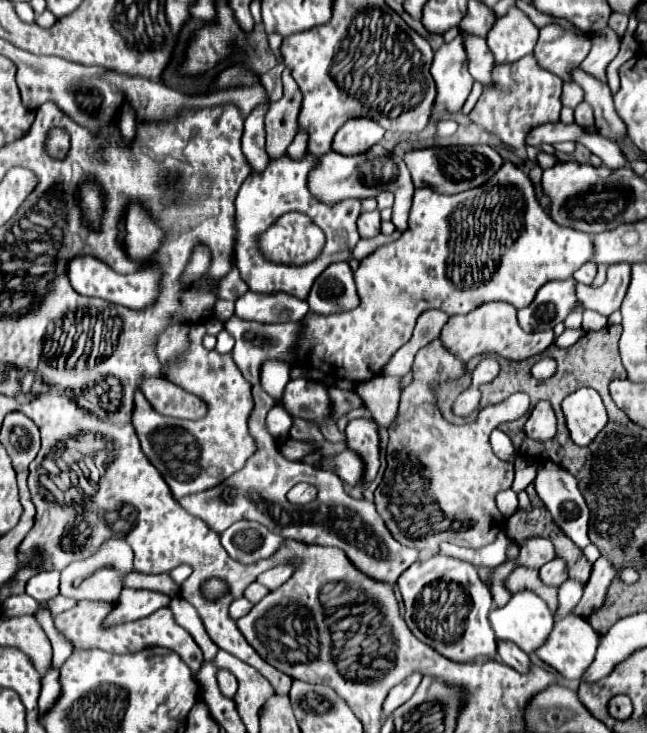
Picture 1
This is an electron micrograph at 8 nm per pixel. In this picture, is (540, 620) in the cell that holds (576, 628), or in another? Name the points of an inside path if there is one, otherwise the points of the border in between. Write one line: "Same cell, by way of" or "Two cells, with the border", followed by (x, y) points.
Two cells, with the border (535, 652), (546, 642), (548, 635), (550, 635), (550, 631), (552, 631), (552, 629), (554, 628), (554, 623), (556, 619)

